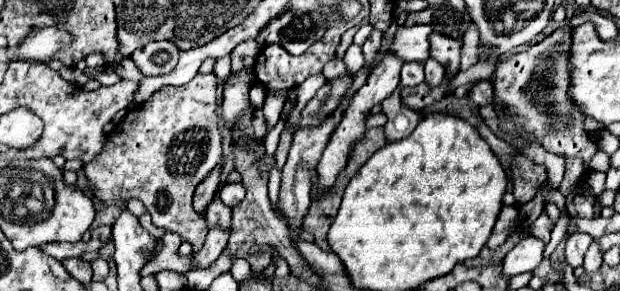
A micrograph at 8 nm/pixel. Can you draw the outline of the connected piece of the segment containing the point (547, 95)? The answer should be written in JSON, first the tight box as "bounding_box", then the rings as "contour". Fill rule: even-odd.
{"bounding_box":[494,25,598,163],"contour":[[[564,25],[522,53],[508,59],[494,57],[494,95],[520,119],[524,131],[546,151],[564,159],[578,157],[588,163],[598,151],[598,141],[584,129],[586,117],[580,113],[580,109],[576,109],[576,105],[572,105],[572,97],[568,97],[570,43],[572,27]]]}

